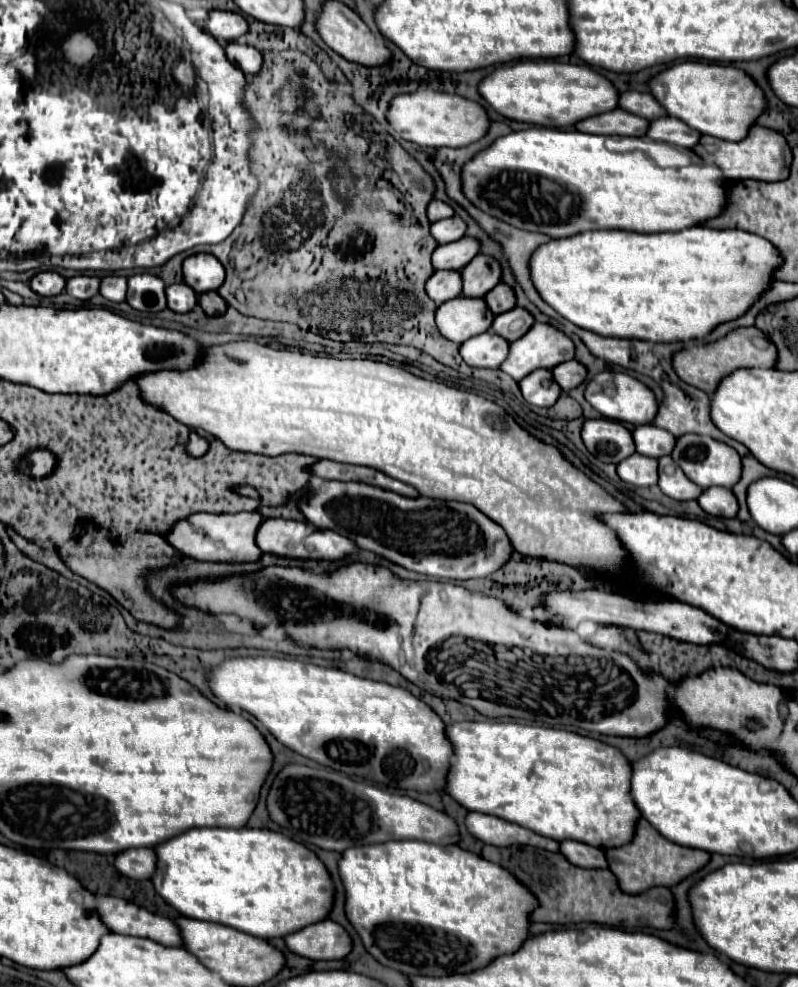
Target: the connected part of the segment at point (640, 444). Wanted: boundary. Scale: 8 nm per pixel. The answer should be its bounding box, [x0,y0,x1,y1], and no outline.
[632,424,676,458]

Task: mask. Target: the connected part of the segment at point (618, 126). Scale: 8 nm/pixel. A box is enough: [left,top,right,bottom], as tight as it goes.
[576,108,650,138]

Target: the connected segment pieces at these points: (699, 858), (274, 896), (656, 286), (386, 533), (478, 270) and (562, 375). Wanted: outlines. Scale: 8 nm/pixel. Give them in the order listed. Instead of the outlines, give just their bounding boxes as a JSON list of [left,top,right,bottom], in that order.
[[606,818,710,894],[156,828,334,940],[530,226,782,342],[298,482,514,580],[462,254,502,298],[552,360,588,392]]

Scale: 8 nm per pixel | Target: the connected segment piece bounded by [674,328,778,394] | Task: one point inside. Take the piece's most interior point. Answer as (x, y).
(703, 366)

